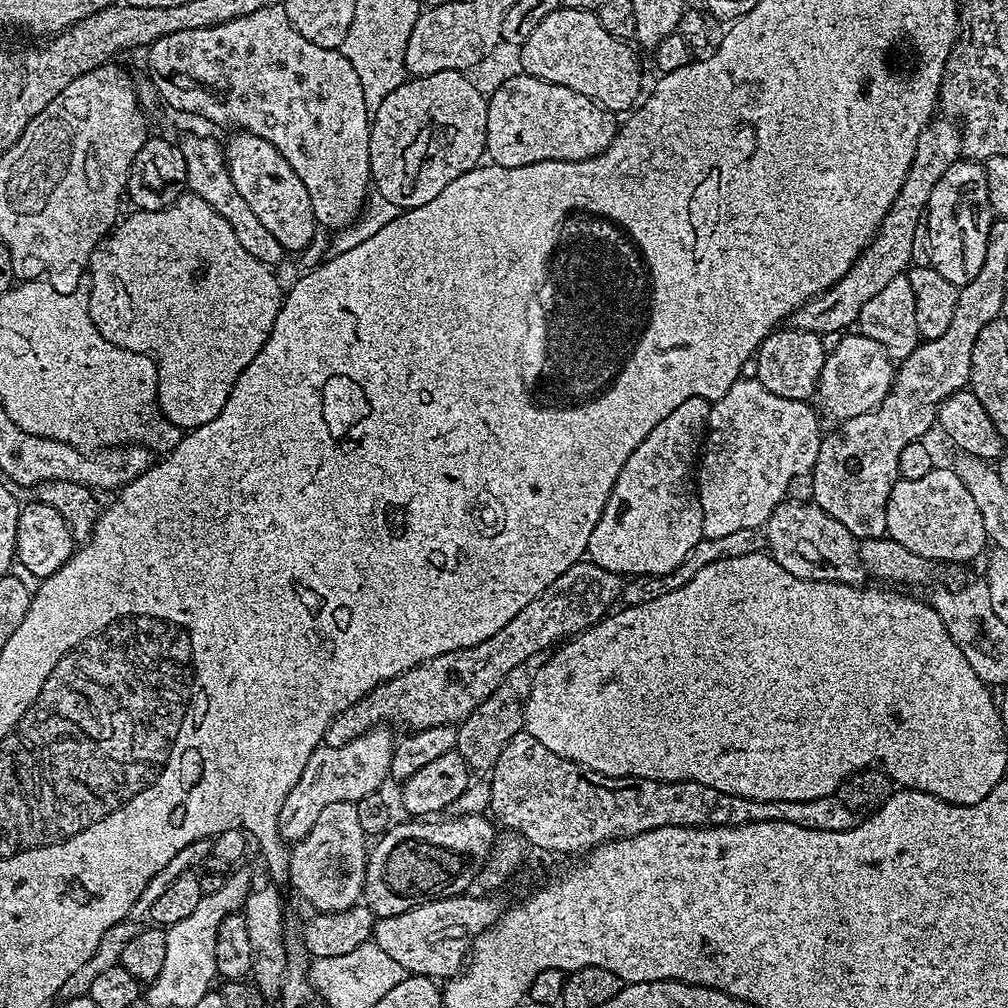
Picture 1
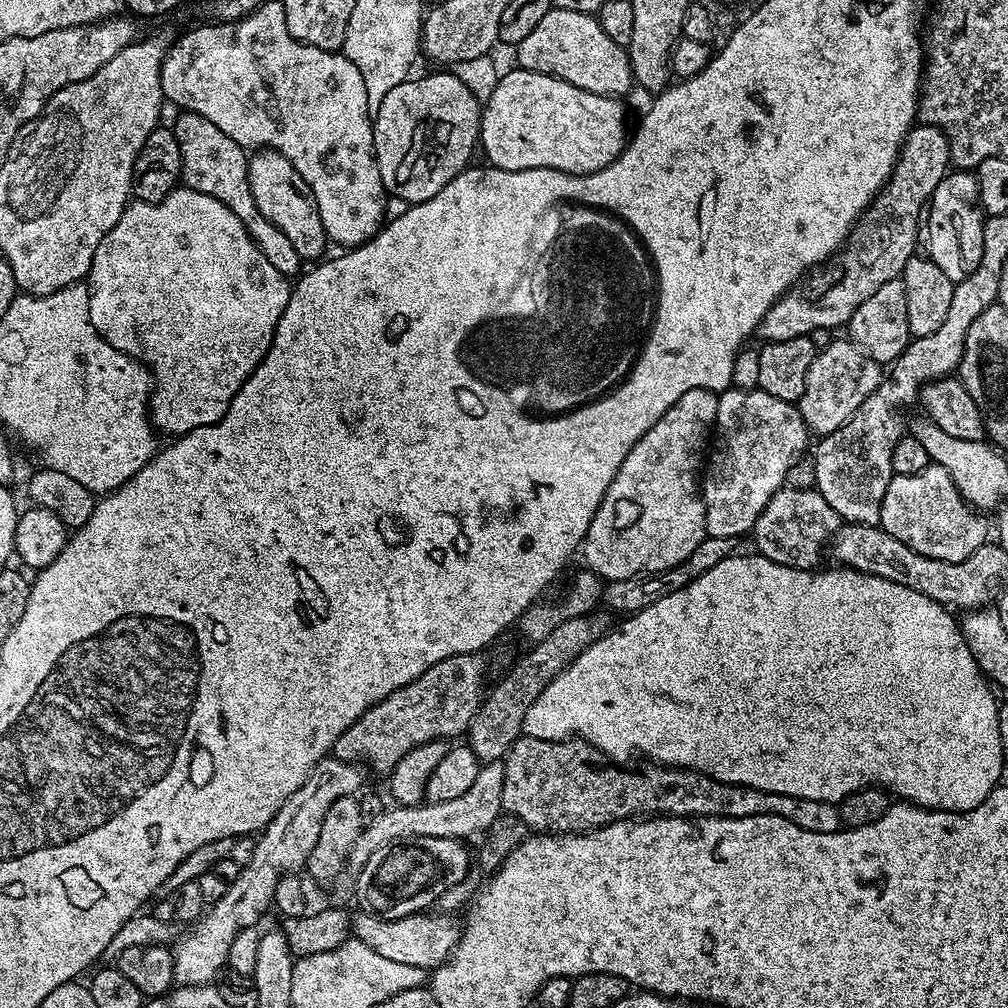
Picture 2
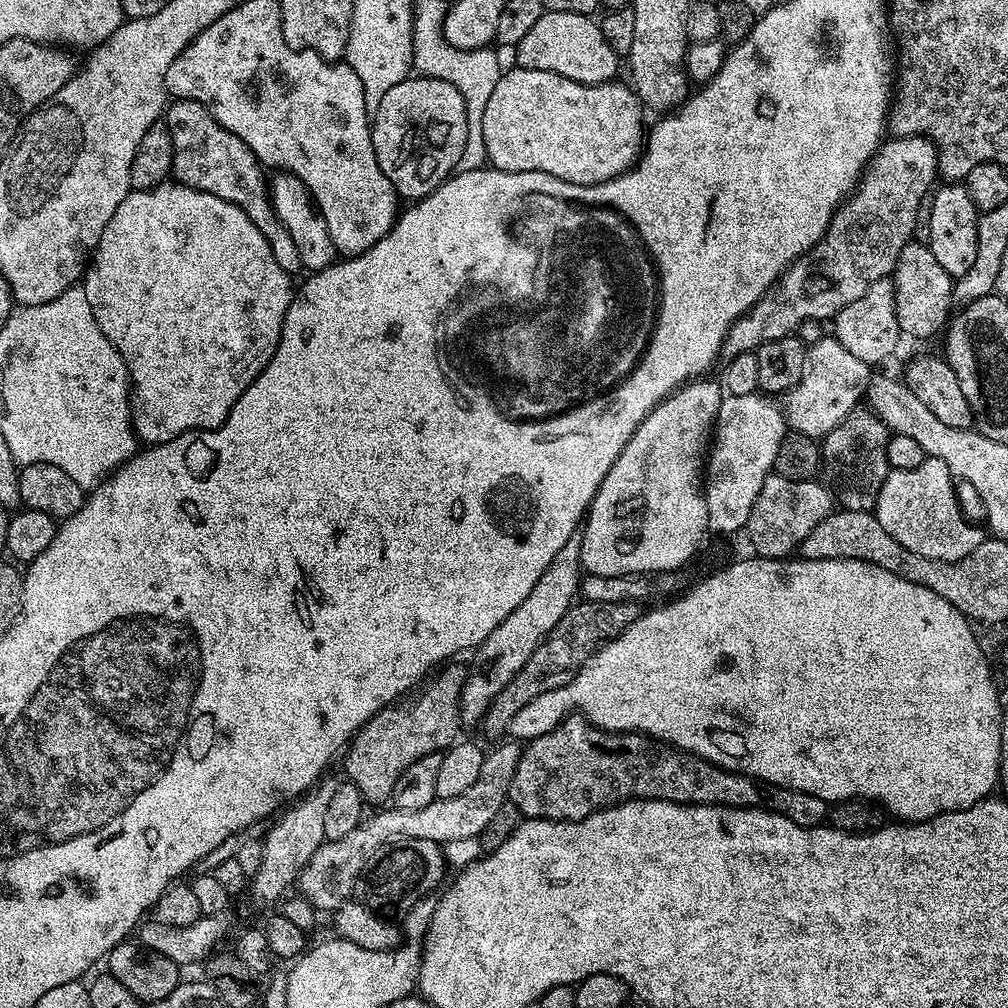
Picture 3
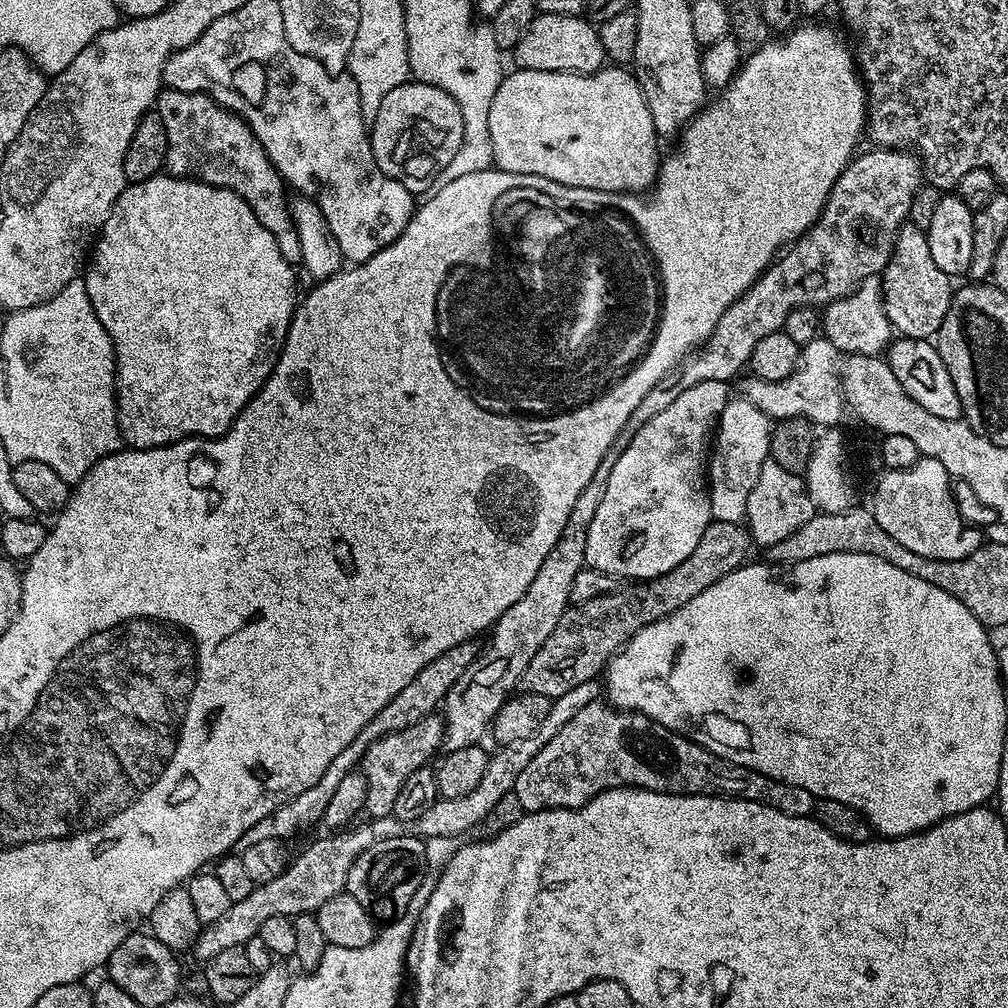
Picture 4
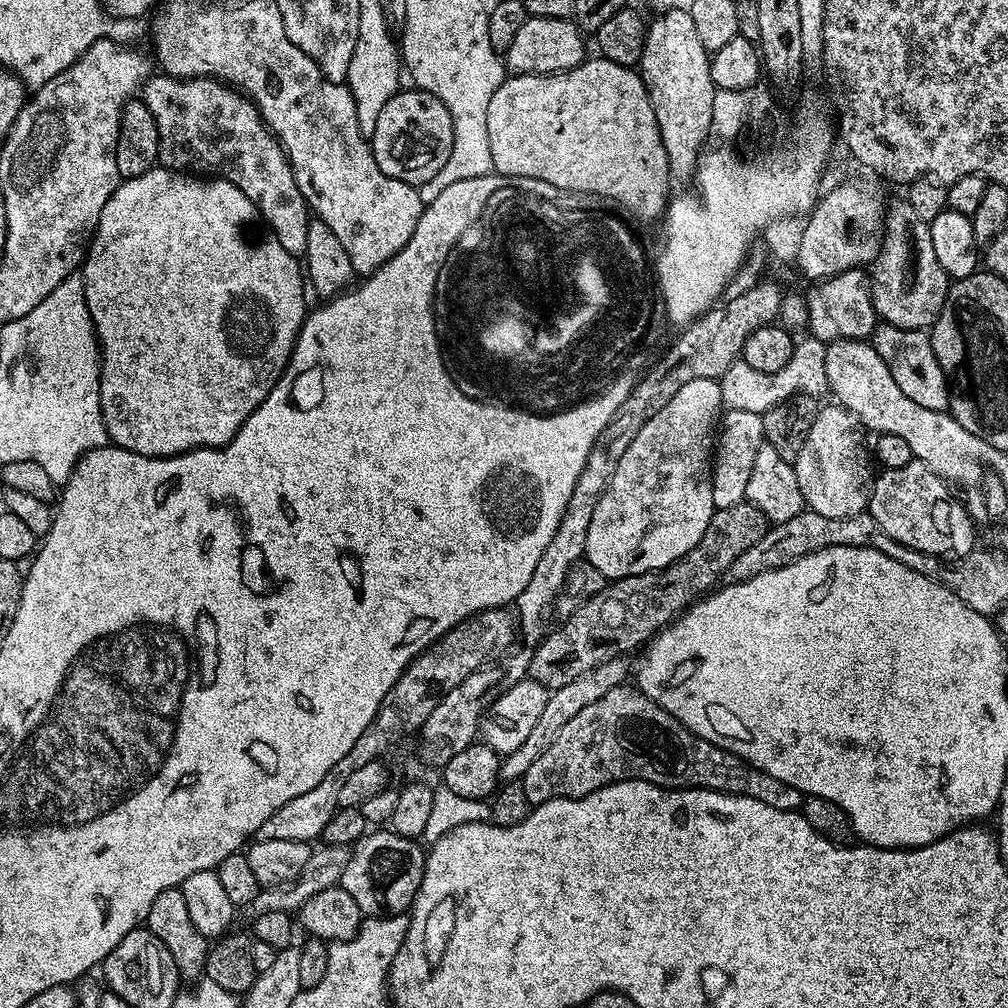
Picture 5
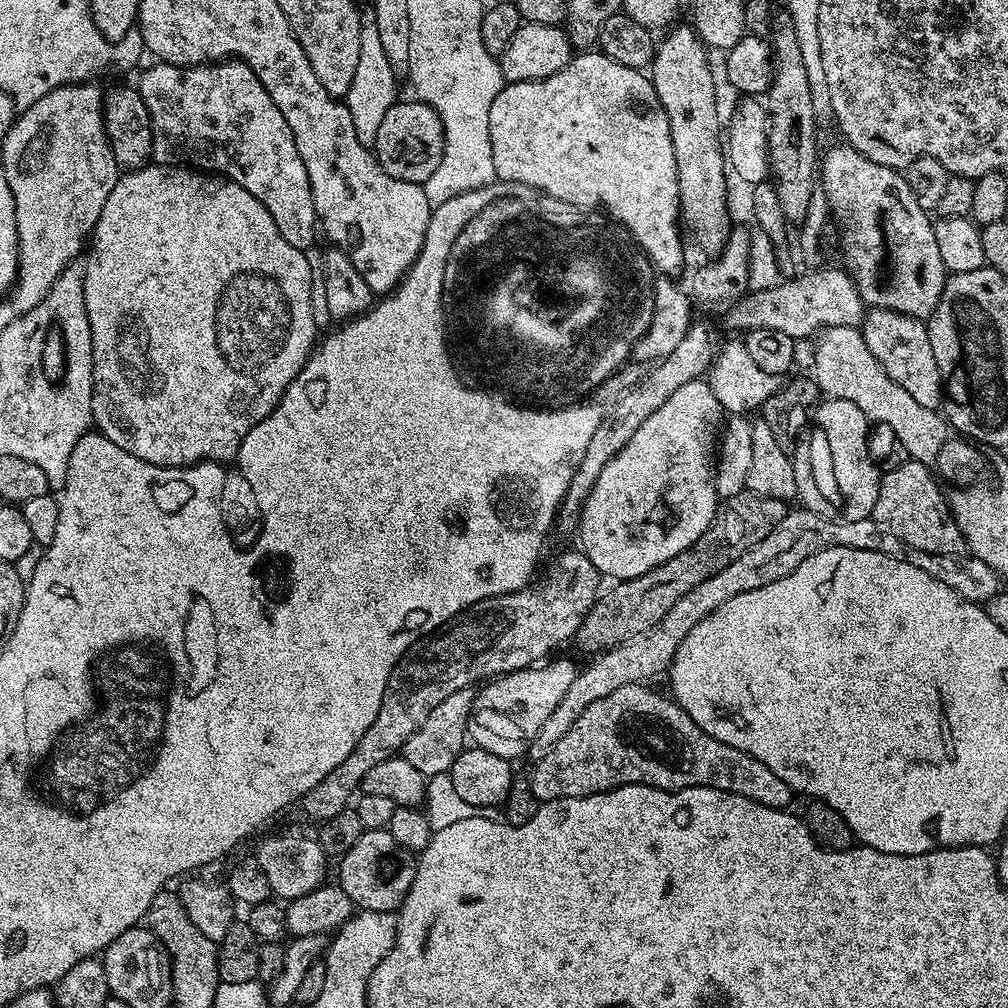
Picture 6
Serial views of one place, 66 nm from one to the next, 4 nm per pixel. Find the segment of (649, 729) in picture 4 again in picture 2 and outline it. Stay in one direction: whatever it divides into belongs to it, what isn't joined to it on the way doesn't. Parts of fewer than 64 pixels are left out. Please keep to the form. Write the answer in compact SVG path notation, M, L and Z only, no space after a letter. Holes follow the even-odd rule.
M521 734L510 746L507 756L502 763L504 766L504 777L502 778L502 809L505 813L520 818L526 826L536 834L563 834L566 832L588 832L592 828L601 828L615 820L630 820L633 818L647 818L650 816L729 816L730 818L746 818L758 814L774 814L778 818L786 818L786 822L794 822L794 826L802 826L802 830L814 830L818 834L830 834L841 831L840 809L836 804L823 800L814 802L810 798L790 798L786 794L770 794L766 790L754 790L753 788L741 788L738 784L723 784L714 778L705 776L691 768L670 768L667 766L648 766L641 772L627 772L624 768L615 768L612 764L604 764L605 753L600 752L592 744L585 740L573 738L571 740L543 740Z

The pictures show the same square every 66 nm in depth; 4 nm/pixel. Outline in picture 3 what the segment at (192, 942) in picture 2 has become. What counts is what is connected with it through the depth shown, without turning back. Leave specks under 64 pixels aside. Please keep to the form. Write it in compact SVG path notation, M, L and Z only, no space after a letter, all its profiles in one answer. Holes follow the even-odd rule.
M323 784L309 791L303 798L297 799L291 806L285 807L279 813L280 821L265 834L264 840L262 839L260 868L250 880L250 892L252 890L254 903L270 904L276 899L279 901L288 892L287 888L297 883L300 871L306 866L306 862L314 858L314 850L318 850L318 846L324 844L326 806L330 806L330 798L334 798L337 785Z

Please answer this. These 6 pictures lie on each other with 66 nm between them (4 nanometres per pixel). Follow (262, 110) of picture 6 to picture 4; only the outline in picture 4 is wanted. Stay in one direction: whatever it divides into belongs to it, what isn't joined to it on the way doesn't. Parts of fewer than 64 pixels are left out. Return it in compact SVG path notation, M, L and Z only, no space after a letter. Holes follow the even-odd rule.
M169 87L156 97L154 111L162 118L162 126L166 126L164 168L173 176L213 184L238 194L254 210L254 218L274 234L282 258L290 265L299 265L302 245L298 243L298 230L292 221L290 196L284 193L284 180L248 123L220 107L204 92L183 92Z

